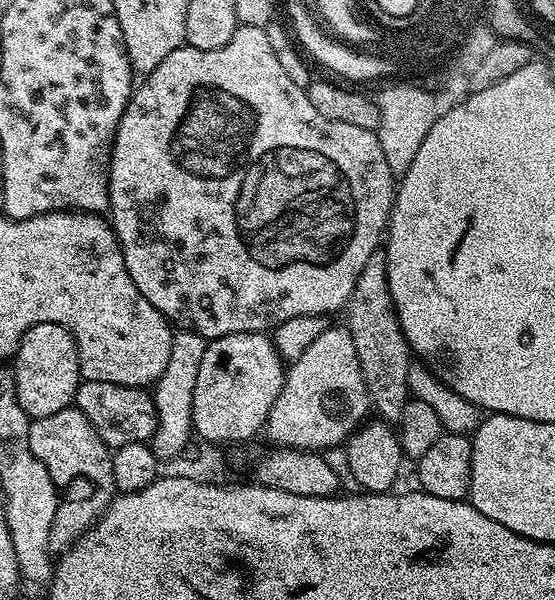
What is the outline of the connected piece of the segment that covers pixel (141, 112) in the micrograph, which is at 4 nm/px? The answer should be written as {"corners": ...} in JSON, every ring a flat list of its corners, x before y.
{"corners":[[238,25,235,36,231,36,223,48,200,50,182,44,166,56,163,64,144,75,142,82,145,83,142,86,140,83,134,89,119,120,107,167,107,214,135,288,139,288,139,292,143,292,143,296,147,296,147,300,151,300,151,304,155,304,155,308,159,308,162,316,169,319,174,327,201,334,208,340,228,334,269,332,283,324,283,320,291,320,291,316,333,316,336,310,344,311,353,297,355,284,367,260,378,253,389,224,389,215,393,213,395,175,387,164,387,156,383,156,376,133,355,128,355,124,343,124,339,120,319,116,311,105,307,90,299,87,283,72,269,38,269,30,259,26]]}

